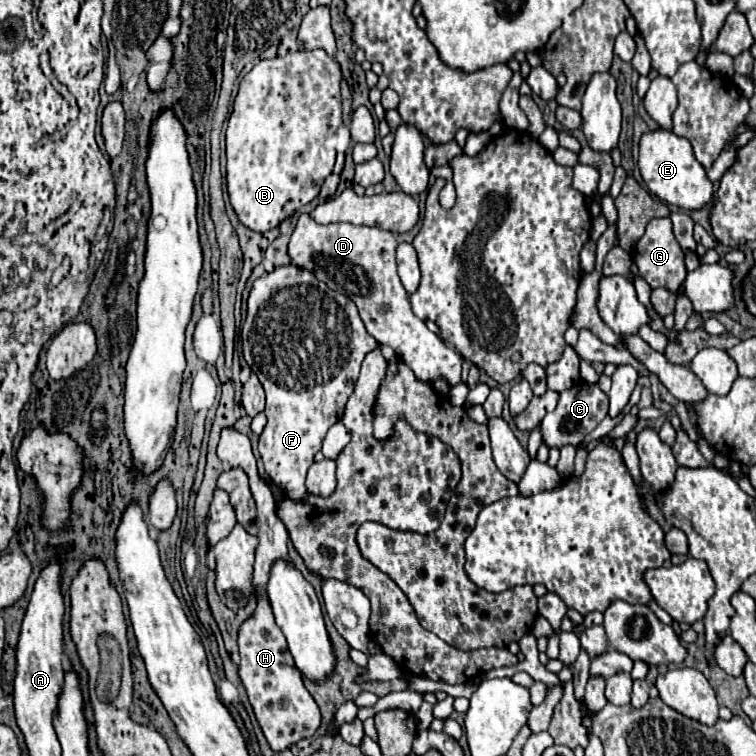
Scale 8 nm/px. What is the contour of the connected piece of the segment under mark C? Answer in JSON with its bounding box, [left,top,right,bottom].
[541,382,607,448]

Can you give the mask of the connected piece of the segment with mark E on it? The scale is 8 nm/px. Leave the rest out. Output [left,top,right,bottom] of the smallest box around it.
[639,130,713,210]

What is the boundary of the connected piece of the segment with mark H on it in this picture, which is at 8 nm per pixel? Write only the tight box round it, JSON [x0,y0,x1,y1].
[239,596,321,752]

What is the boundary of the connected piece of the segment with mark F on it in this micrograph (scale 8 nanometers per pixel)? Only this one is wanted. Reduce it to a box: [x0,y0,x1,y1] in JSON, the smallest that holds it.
[241,264,377,502]

